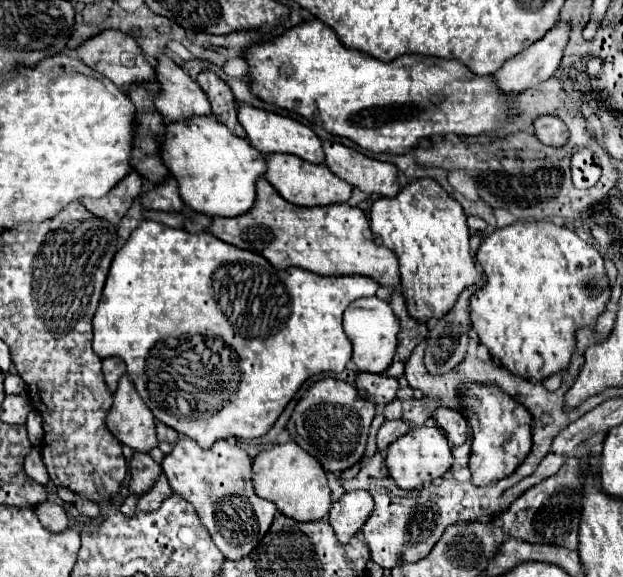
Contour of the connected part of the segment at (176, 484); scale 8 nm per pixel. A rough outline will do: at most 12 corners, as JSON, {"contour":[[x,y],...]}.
{"contour":[[181,436],[161,468],[227,560],[247,556],[277,506],[251,458]]}

